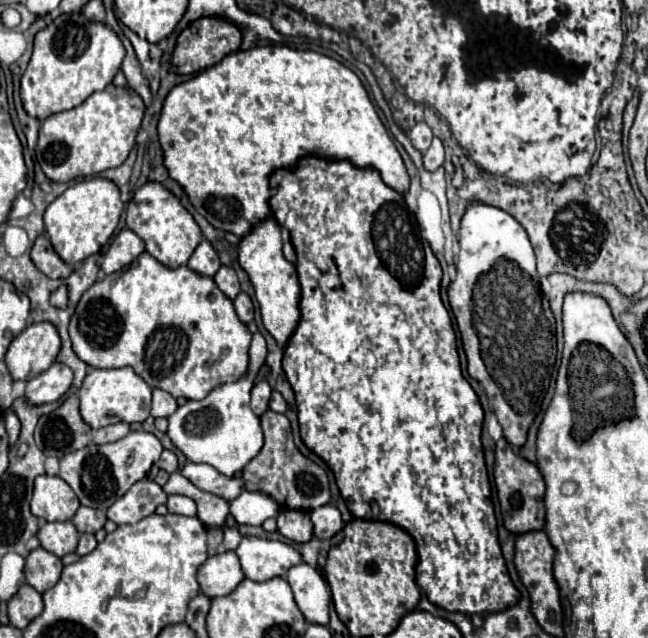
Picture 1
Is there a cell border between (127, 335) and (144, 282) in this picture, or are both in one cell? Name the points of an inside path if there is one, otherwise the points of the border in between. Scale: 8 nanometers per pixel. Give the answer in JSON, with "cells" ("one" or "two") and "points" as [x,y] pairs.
{"cells":"one","points":[[133,337],[152,320]]}

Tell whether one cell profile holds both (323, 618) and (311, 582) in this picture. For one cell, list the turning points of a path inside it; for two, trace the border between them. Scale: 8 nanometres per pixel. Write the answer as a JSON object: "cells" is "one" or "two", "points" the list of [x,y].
{"cells":"one","points":[[314,600]]}

